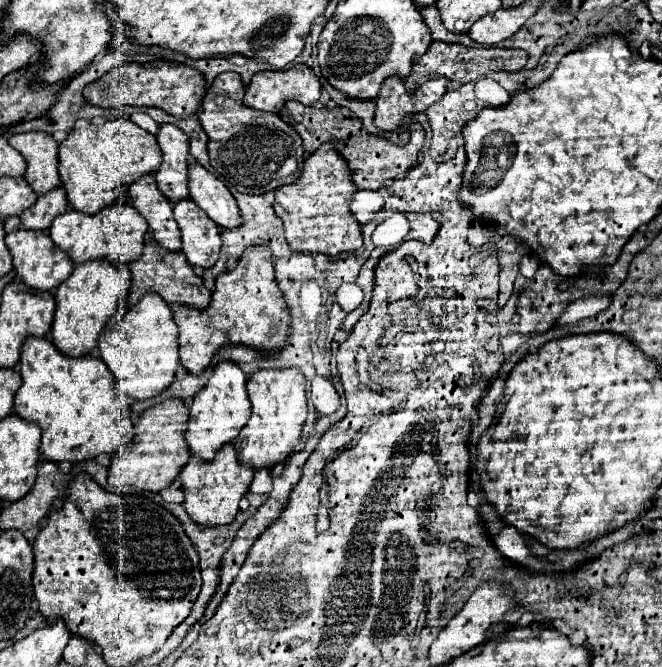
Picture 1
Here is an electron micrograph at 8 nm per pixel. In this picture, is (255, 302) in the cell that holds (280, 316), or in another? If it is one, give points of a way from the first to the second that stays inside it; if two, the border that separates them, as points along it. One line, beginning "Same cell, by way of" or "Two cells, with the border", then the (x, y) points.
Same cell, by way of (270, 304)

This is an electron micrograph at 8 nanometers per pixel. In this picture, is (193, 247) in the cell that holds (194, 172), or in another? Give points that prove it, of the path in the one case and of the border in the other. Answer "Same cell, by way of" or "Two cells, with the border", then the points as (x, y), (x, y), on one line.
Two cells, with the border (189, 198), (218, 227), (221, 227), (221, 230)

